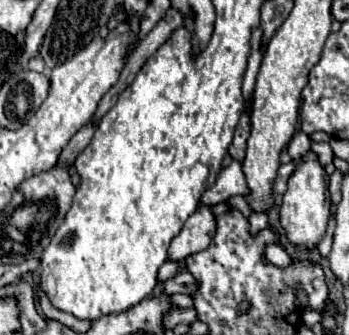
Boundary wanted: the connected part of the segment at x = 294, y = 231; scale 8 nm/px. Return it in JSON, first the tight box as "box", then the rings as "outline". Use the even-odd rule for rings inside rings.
{"box":[279,153,331,249],"outline":[[[309,153],[307,157],[303,157],[303,161],[297,163],[297,169],[287,183],[287,193],[283,195],[279,213],[281,213],[281,227],[285,229],[287,239],[295,247],[299,249],[319,247],[327,231],[327,223],[331,215],[331,201],[329,201],[329,191],[327,191],[327,173],[319,165],[315,153]]]}

